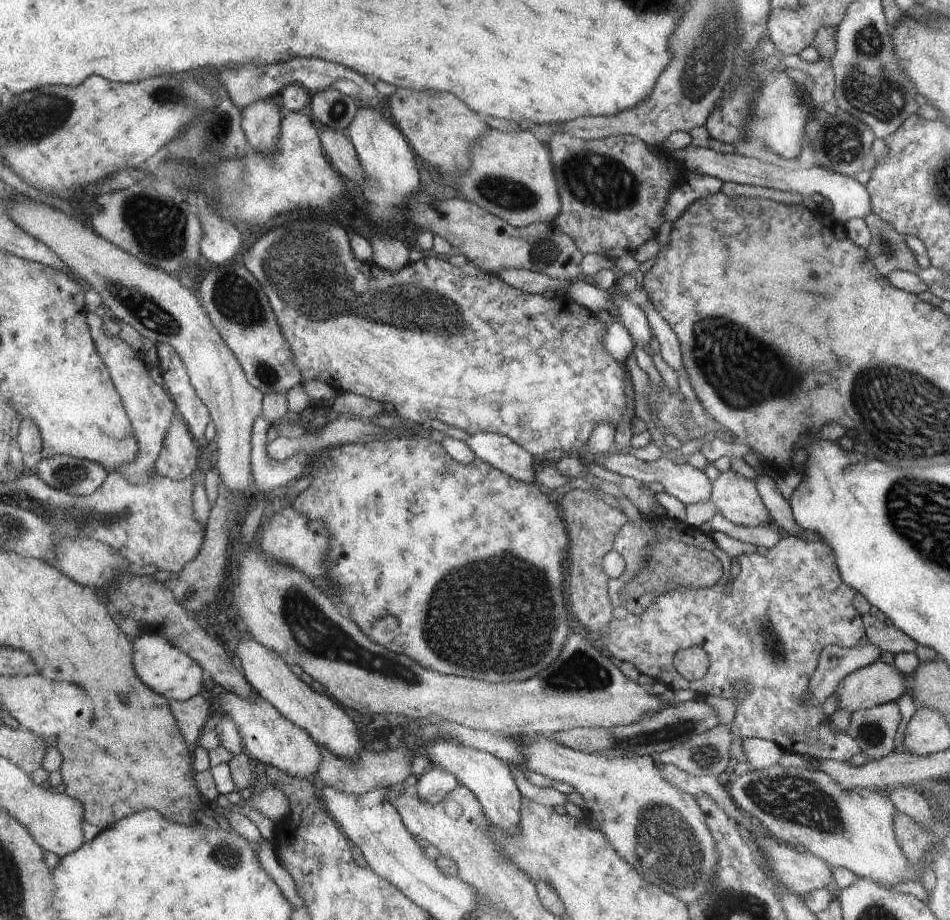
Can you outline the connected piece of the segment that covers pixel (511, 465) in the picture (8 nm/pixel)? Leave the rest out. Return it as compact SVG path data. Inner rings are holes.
M478 433L463 440L476 458L500 469L523 483L534 483L534 458L507 436L496 433Z

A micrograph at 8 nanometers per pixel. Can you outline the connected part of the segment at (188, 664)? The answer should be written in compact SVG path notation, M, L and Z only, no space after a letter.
M159 634L142 635L132 641L133 669L136 676L155 693L167 700L187 701L202 690L202 669L183 650Z

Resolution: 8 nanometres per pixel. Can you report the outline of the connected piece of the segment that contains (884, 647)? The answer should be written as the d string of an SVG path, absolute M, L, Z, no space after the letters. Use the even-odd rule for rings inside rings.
M862 616L865 635L870 643L879 648L882 653L888 651L892 654L899 652L914 652L919 644L905 632L893 626L887 626L878 617Z

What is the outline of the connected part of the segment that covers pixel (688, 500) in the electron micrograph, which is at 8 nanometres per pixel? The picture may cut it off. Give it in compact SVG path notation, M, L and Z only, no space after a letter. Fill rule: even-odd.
M608 454L603 459L598 459L594 463L611 473L639 480L644 485L649 485L653 482L660 483L665 488L666 493L680 500L686 507L694 503L703 503L711 500L711 480L706 476L704 471L692 465L677 465L665 455L657 461L648 462L641 461L630 454Z

